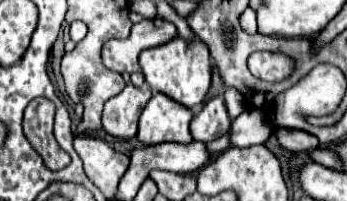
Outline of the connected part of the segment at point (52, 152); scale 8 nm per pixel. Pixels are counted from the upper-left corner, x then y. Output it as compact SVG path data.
M35 98L27 106L23 118L23 132L49 170L59 170L59 160L67 160L67 154L57 146L53 138L54 116L53 102L46 98Z

